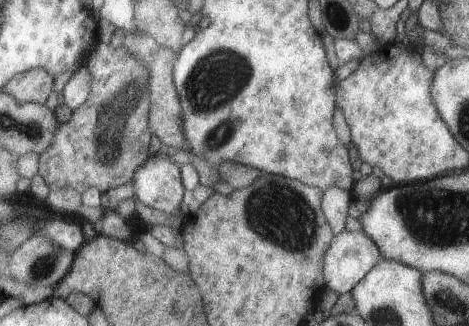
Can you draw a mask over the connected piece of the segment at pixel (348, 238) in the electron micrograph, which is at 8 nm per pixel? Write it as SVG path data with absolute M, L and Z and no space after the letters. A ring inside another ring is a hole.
M364 229L344 230L336 235L326 258L328 288L339 295L354 292L355 286L383 258Z

